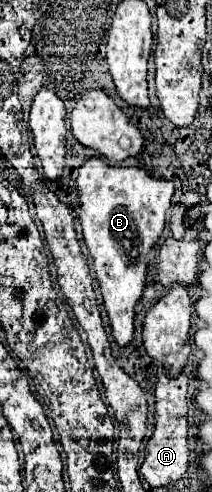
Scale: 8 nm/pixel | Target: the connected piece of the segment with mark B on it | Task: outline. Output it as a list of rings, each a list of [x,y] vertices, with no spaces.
[[[92,157],[80,167],[76,185],[80,195],[78,219],[84,243],[94,261],[92,265],[102,289],[112,335],[120,347],[128,347],[134,337],[134,307],[142,299],[146,285],[148,253],[162,237],[174,183],[164,179],[156,181],[138,167],[110,167],[100,157]]]

